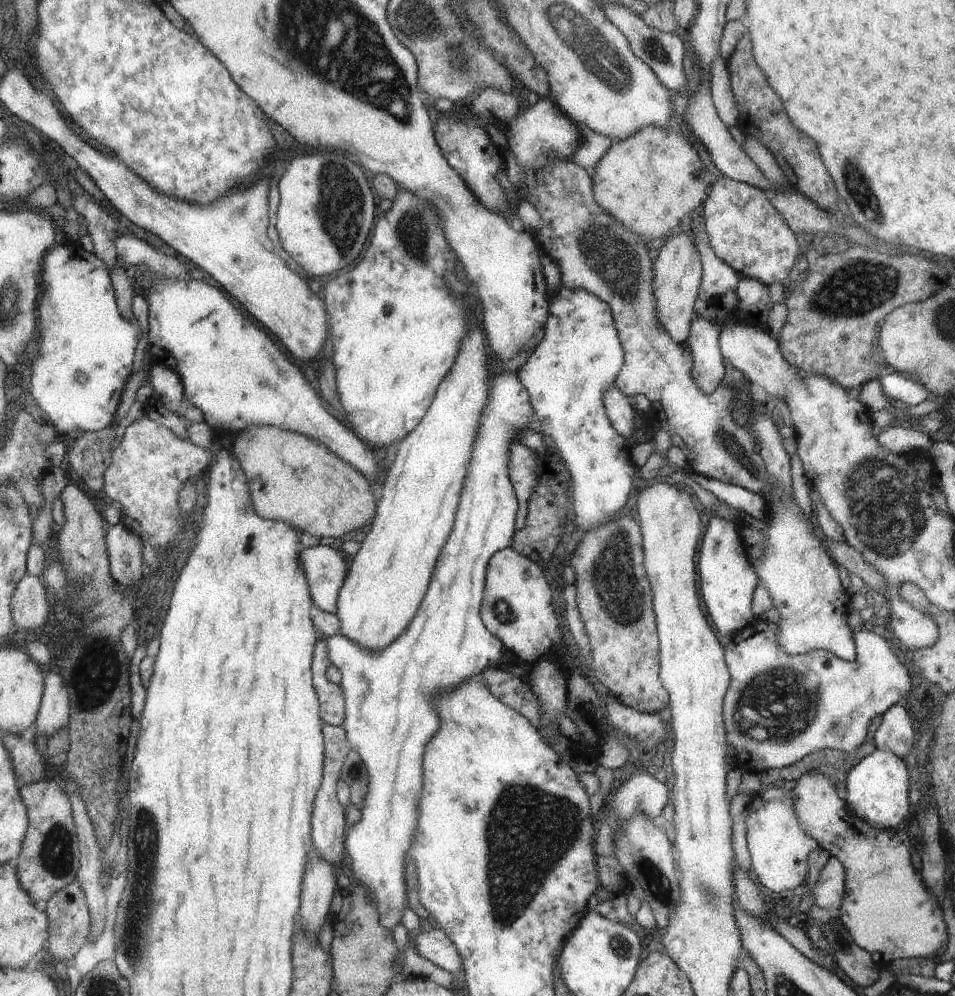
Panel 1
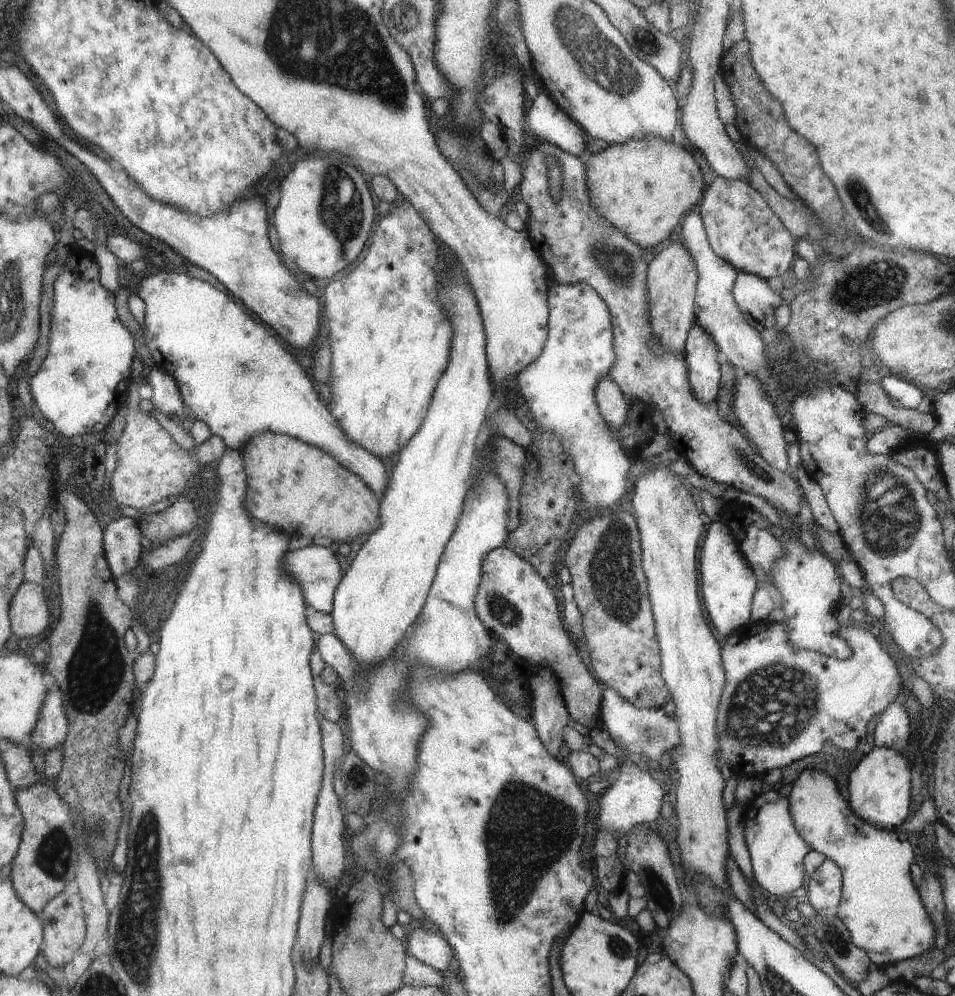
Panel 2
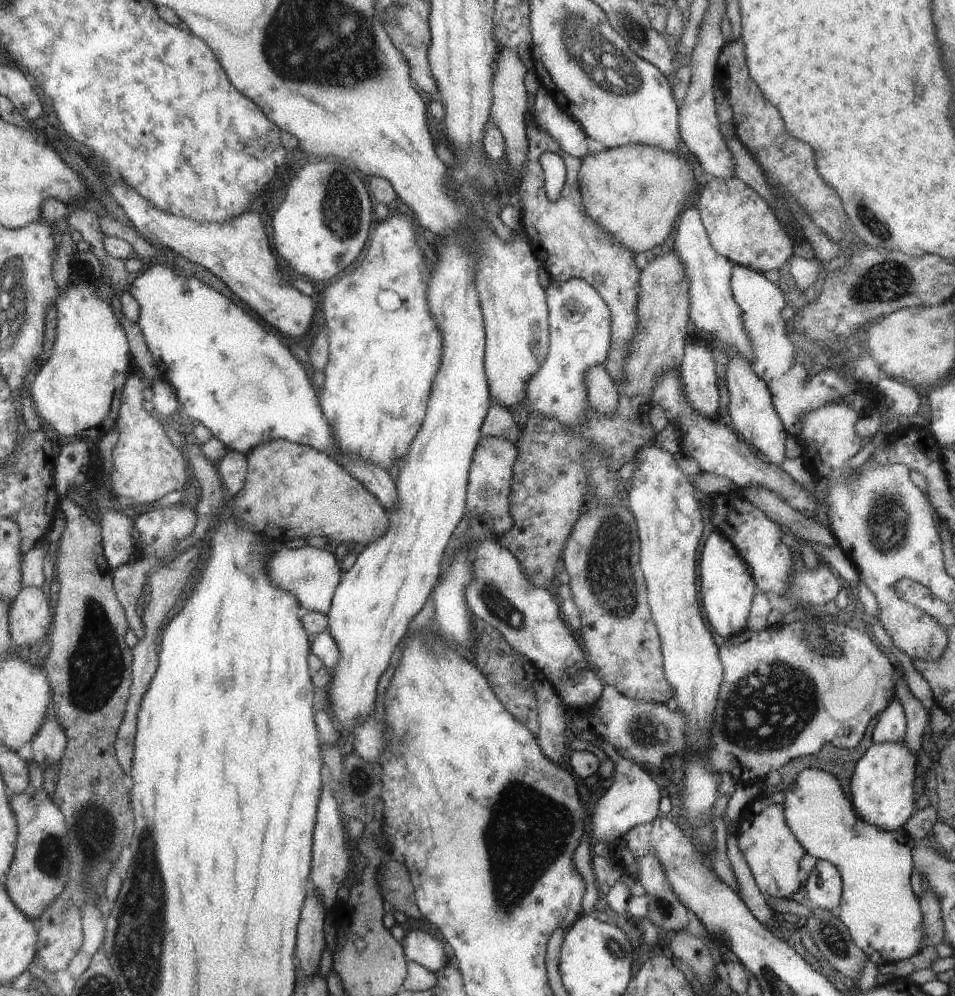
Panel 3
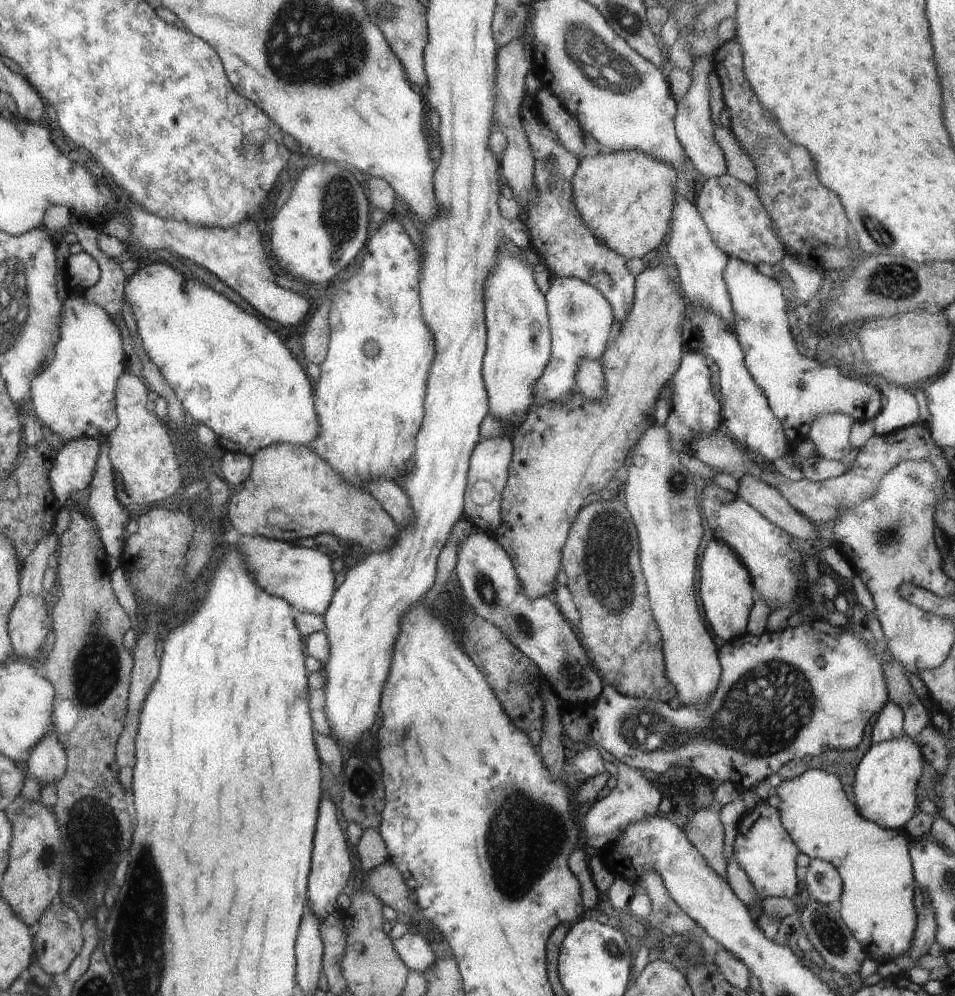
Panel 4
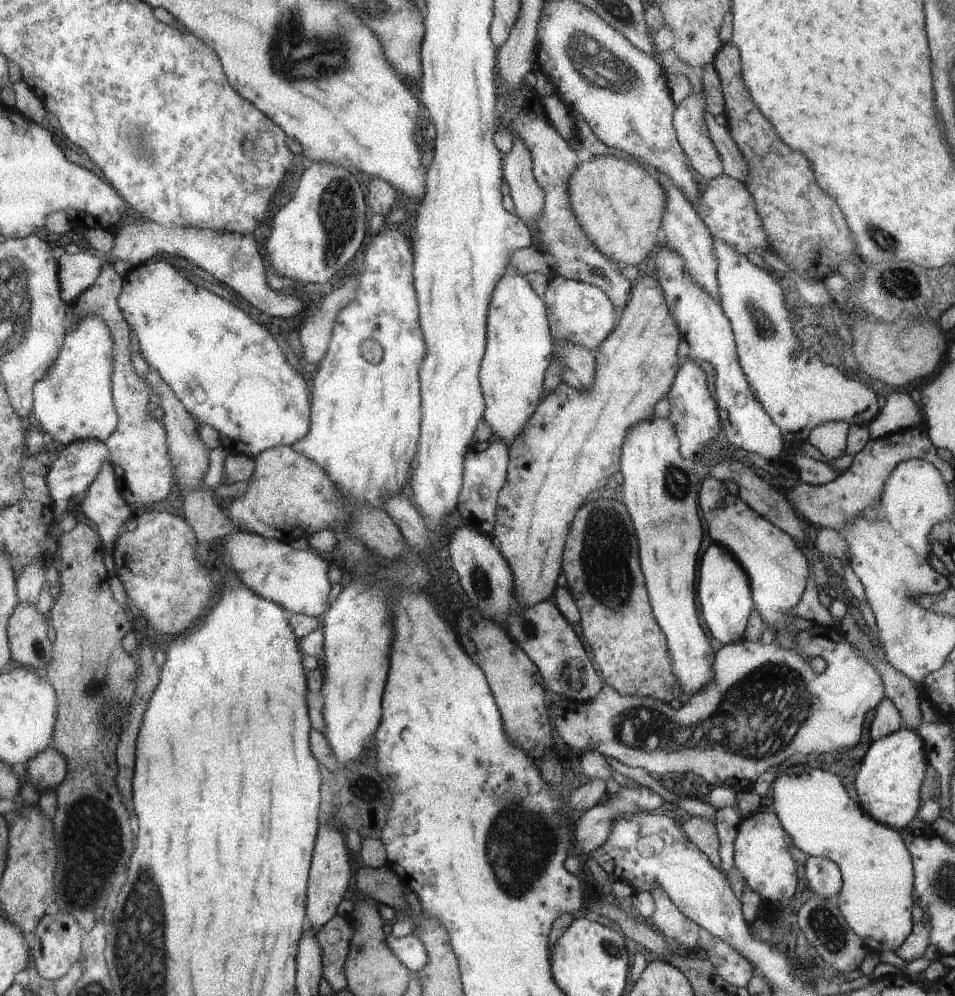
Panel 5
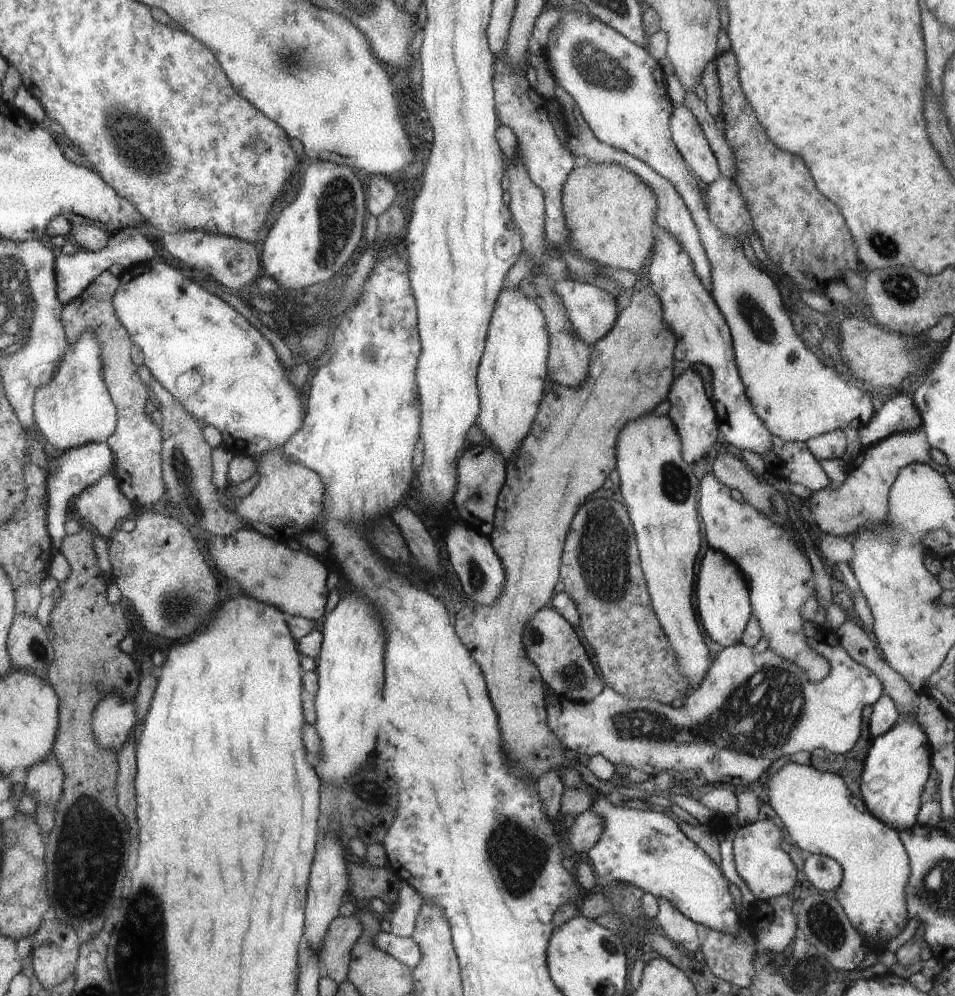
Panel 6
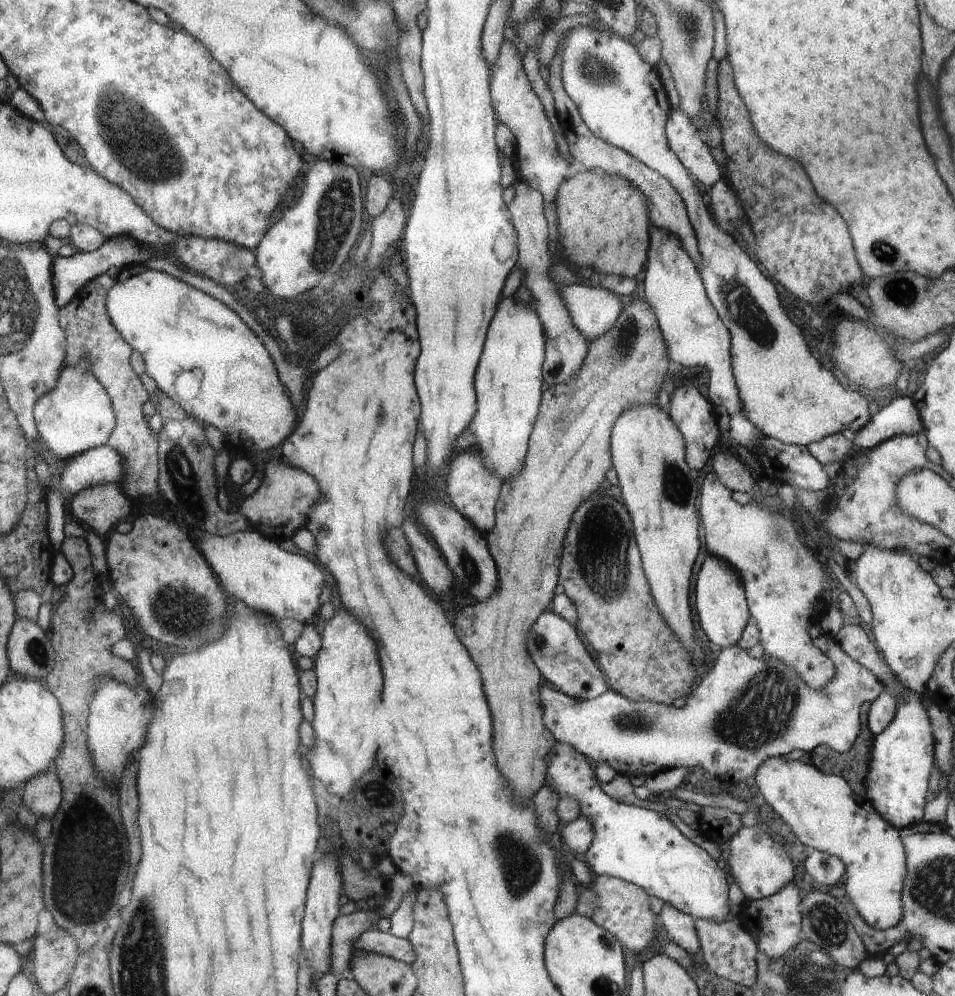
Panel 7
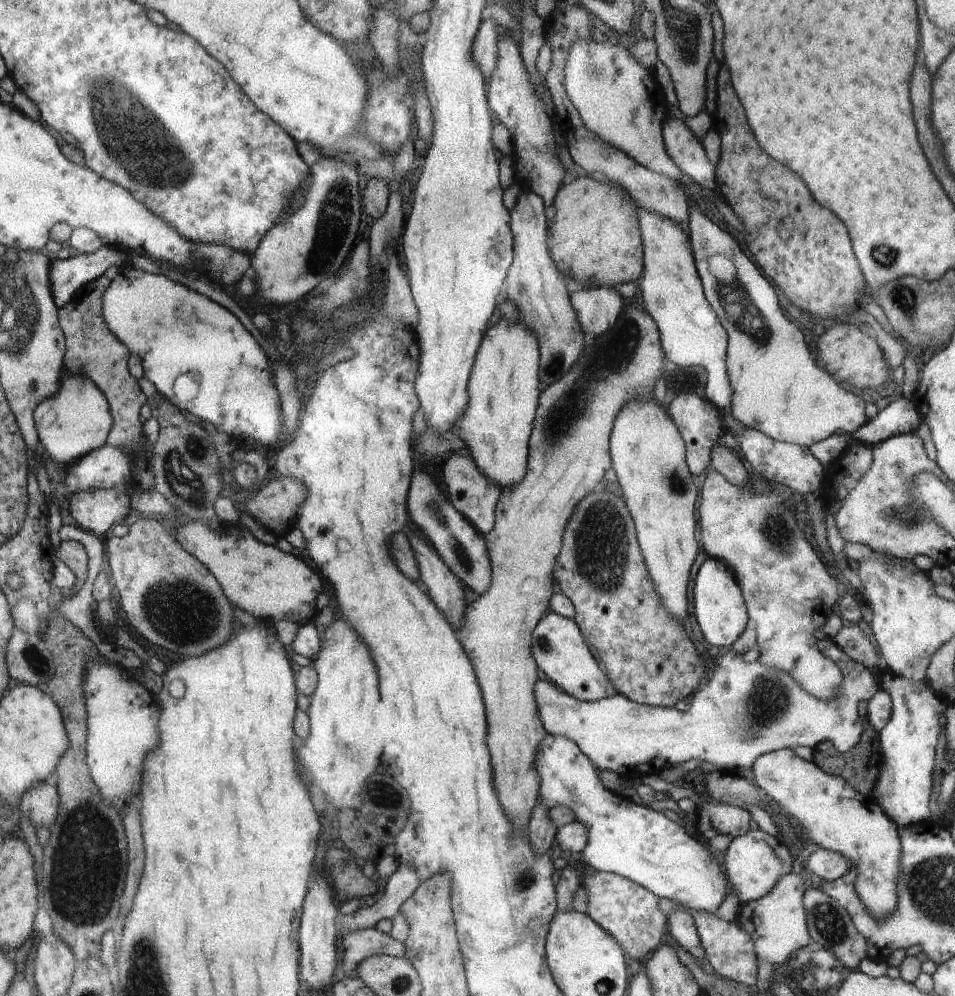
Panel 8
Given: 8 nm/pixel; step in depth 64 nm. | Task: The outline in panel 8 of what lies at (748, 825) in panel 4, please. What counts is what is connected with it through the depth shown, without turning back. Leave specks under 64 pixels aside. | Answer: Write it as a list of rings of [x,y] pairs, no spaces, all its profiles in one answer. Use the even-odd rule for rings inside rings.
[[[751,830],[730,842],[725,852],[726,878],[729,888],[741,903],[766,896],[780,876],[792,872],[794,856],[786,844],[776,837],[759,830]]]

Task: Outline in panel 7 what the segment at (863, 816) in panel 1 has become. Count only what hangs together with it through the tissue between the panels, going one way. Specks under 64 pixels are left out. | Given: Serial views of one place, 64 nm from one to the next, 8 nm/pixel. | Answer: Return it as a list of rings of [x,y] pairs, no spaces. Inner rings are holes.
[[[912,691],[904,692],[902,698],[896,698],[894,720],[875,735],[864,784],[868,803],[897,829],[908,826],[918,828],[923,823],[928,778],[936,762],[934,732],[922,699]]]

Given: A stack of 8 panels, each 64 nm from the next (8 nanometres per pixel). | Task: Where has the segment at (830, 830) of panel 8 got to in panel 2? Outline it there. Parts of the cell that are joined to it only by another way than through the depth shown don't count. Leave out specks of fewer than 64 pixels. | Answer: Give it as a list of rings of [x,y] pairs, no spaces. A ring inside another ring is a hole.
[[[803,770],[786,791],[788,812],[792,816],[796,832],[802,836],[810,850],[825,855],[826,859],[834,860],[842,870],[843,890],[836,913],[848,928],[853,943],[866,951],[871,962],[879,968],[885,968],[920,956],[934,947],[936,928],[928,918],[928,912],[910,876],[913,851],[908,835],[899,828],[879,829],[856,816],[840,795],[836,782],[822,772]]]

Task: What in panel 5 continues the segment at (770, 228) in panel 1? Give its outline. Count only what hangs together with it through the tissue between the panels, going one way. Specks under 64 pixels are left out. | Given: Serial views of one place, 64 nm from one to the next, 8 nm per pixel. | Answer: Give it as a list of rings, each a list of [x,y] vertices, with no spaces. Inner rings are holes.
[[[724,174],[708,180],[704,193],[699,198],[698,206],[695,208],[716,240],[722,240],[738,254],[748,256],[750,252],[762,254],[769,251],[768,238],[762,228],[762,220],[756,212],[756,202],[752,194],[746,190],[743,182],[734,180]]]

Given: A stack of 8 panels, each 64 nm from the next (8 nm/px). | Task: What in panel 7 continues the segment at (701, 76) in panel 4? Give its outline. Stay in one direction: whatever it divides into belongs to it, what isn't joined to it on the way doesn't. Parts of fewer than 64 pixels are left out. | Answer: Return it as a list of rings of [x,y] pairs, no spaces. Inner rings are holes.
[[[670,112],[666,122],[666,138],[670,150],[676,153],[682,166],[692,176],[696,176],[698,184],[714,186],[724,176],[718,166],[719,160],[715,152],[702,142],[698,130],[684,112]]]

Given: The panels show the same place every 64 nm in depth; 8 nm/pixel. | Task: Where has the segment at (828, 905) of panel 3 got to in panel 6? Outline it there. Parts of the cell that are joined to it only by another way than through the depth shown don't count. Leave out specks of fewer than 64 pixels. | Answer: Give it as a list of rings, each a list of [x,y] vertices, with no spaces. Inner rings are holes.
[[[813,853],[806,858],[804,874],[824,894],[834,894],[843,881],[842,866],[836,860],[819,853]]]

